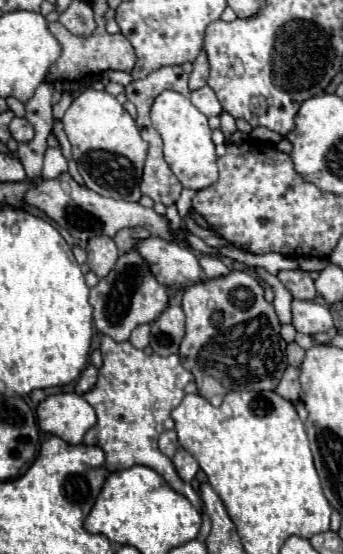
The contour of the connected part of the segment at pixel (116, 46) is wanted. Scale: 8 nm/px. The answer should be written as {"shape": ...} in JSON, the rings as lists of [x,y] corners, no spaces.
{"shape":[[[51,22],[49,30],[53,32],[53,36],[57,36],[59,44],[63,46],[63,54],[57,60],[57,64],[53,64],[45,76],[45,82],[77,82],[83,80],[91,74],[99,74],[105,70],[123,70],[123,72],[131,72],[135,62],[137,62],[137,54],[131,46],[131,42],[123,36],[123,34],[109,34],[105,30],[105,22],[97,22],[97,28],[91,36],[73,36],[61,22]]]}

